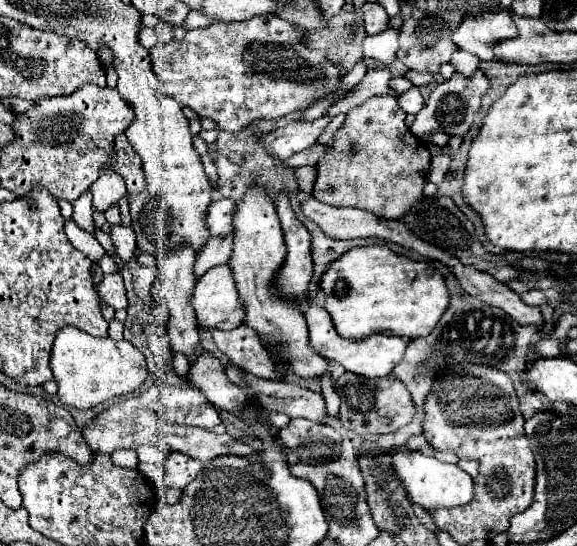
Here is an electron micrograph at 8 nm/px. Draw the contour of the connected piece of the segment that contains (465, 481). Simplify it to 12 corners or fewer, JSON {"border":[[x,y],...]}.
{"border":[[389,451],[395,477],[423,509],[473,499],[473,479],[431,455]]}

